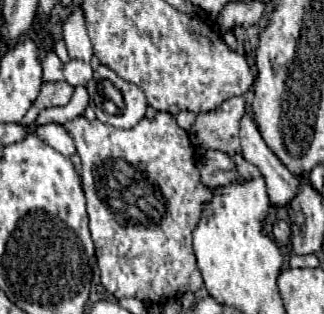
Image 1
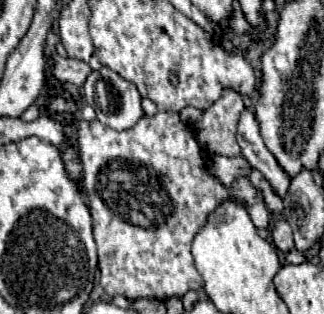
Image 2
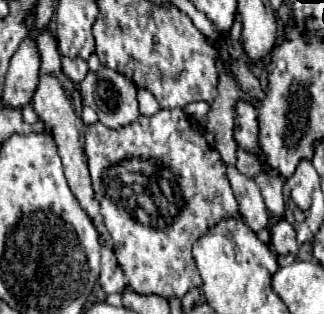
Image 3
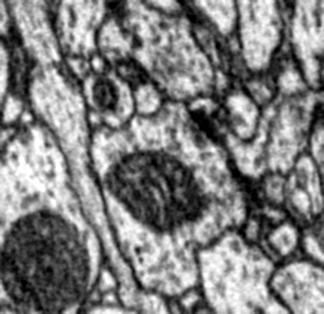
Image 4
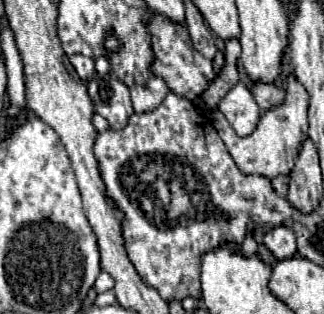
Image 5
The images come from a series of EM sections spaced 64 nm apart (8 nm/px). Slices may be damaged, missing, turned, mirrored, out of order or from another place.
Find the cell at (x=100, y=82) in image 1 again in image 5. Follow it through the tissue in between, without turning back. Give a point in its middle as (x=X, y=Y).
(x=112, y=99)

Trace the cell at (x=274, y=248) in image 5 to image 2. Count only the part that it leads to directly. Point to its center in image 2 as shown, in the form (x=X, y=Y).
(x=282, y=234)

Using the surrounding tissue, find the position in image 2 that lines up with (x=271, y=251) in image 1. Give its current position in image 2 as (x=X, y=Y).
(x=271, y=251)

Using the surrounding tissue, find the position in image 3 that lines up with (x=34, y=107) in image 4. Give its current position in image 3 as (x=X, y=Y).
(x=34, y=107)

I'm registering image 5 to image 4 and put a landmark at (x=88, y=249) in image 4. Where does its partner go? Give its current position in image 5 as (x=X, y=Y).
(x=88, y=249)

